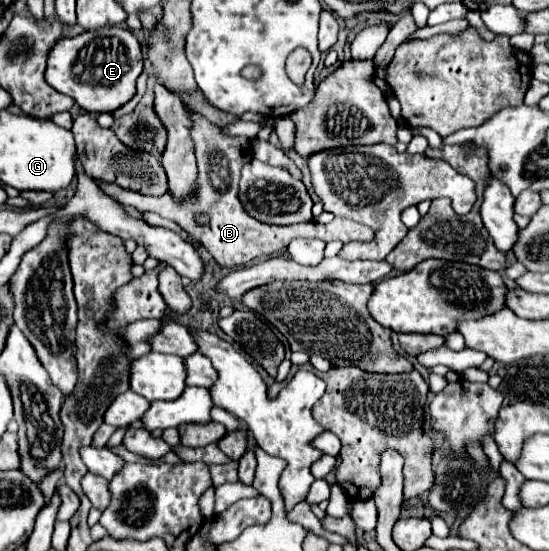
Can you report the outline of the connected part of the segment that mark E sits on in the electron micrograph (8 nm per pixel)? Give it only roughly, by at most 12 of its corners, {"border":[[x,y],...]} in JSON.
{"border":[[128,29],[60,39],[46,83],[88,113],[134,97],[142,53]]}

